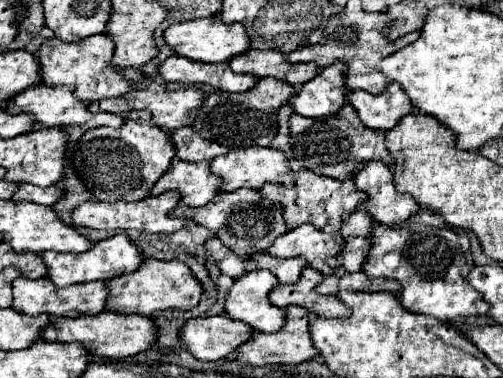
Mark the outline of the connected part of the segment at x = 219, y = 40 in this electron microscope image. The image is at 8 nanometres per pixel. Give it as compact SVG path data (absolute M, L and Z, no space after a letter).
M205 18L205 20L189 20L173 24L165 30L167 44L179 54L189 60L197 62L227 62L239 54L245 54L251 48L251 40L241 24L225 24L219 18Z

